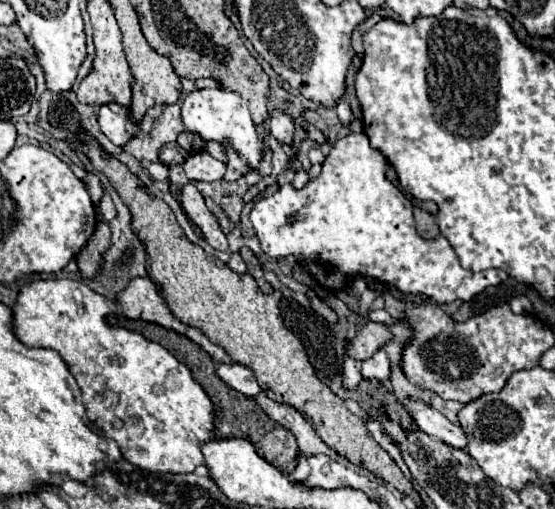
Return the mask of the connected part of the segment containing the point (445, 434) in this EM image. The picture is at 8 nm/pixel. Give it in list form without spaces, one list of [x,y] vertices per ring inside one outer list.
[[[406,397],[406,407],[408,411],[412,413],[412,419],[414,423],[428,435],[432,435],[434,439],[440,439],[456,449],[464,449],[468,445],[468,439],[466,439],[466,433],[450,423],[438,409],[434,409],[432,405],[426,405],[422,403],[420,399],[416,397]]]

